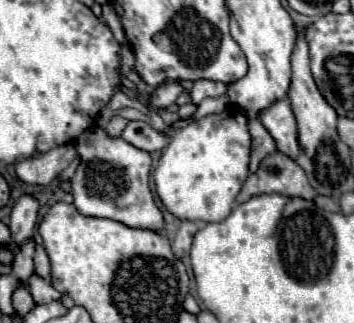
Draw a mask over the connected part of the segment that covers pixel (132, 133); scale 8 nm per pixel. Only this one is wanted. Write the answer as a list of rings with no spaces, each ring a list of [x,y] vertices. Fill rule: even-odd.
[[[128,122],[126,130],[122,132],[122,138],[140,148],[140,150],[146,150],[146,152],[156,152],[156,150],[164,150],[170,142],[170,136],[164,134],[164,132],[158,132],[154,130],[152,126],[148,126],[146,122]]]

